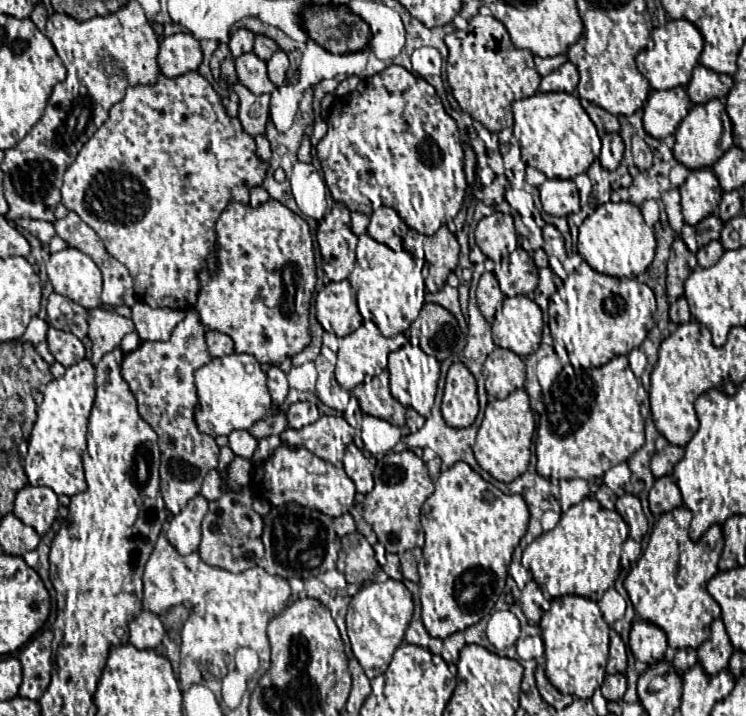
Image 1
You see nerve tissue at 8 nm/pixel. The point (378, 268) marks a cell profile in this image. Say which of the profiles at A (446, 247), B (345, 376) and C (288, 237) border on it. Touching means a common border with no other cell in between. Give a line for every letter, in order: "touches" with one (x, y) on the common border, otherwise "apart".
A: touches (424, 282)
B: touches (379, 331)
C: apart

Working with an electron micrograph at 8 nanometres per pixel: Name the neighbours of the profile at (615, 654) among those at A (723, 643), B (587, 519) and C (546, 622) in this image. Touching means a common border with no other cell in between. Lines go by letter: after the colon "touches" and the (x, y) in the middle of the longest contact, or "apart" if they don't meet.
A: apart
B: apart
C: touches (607, 651)

